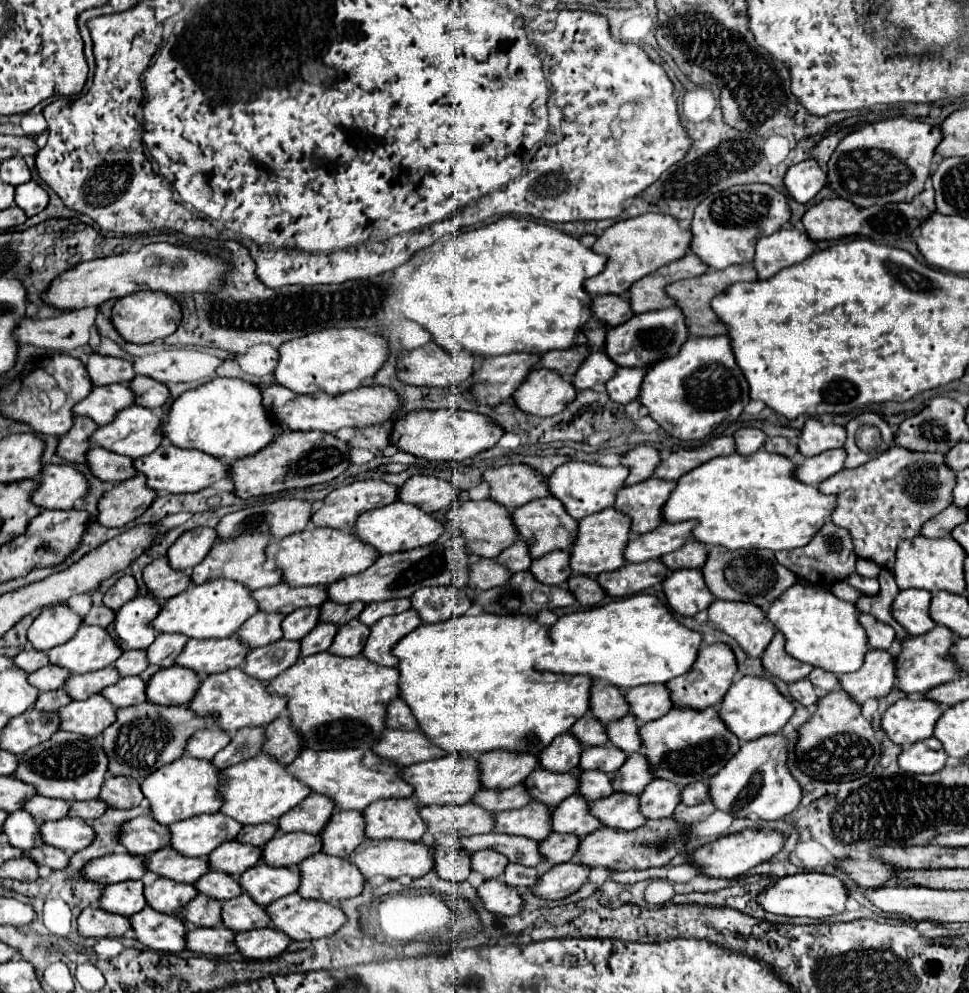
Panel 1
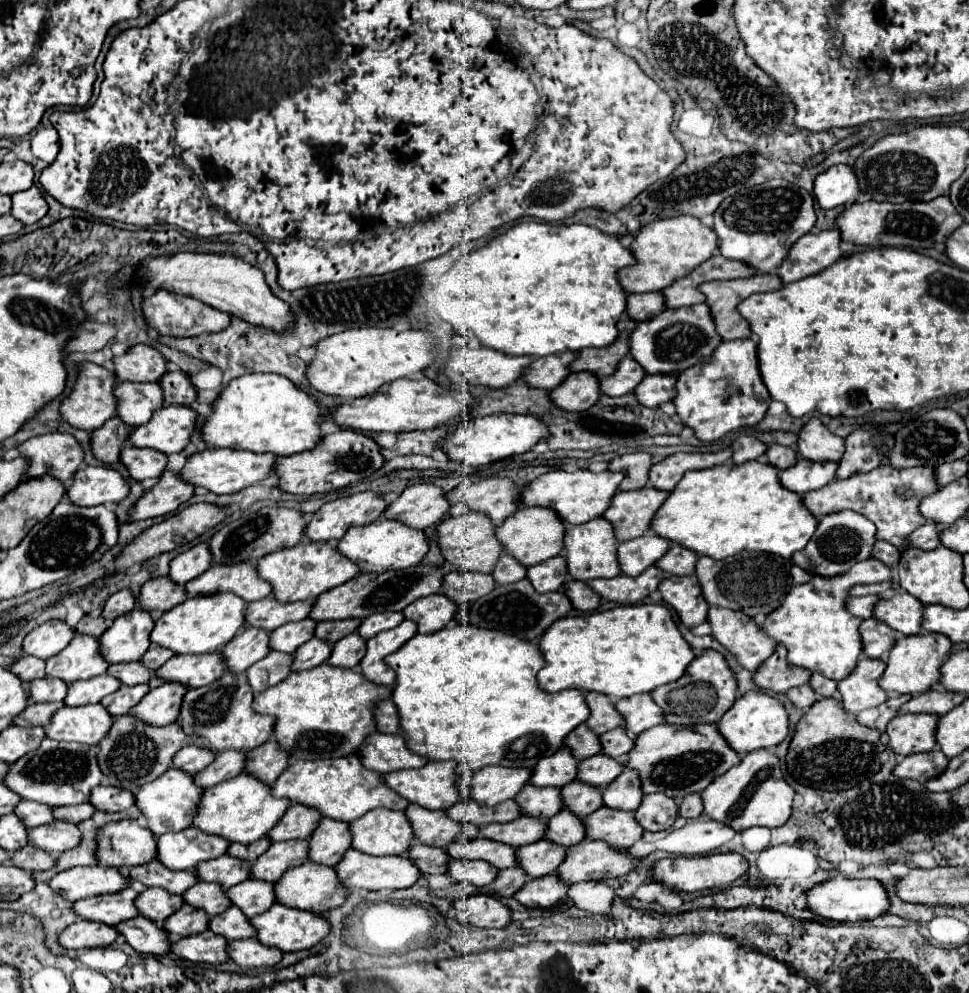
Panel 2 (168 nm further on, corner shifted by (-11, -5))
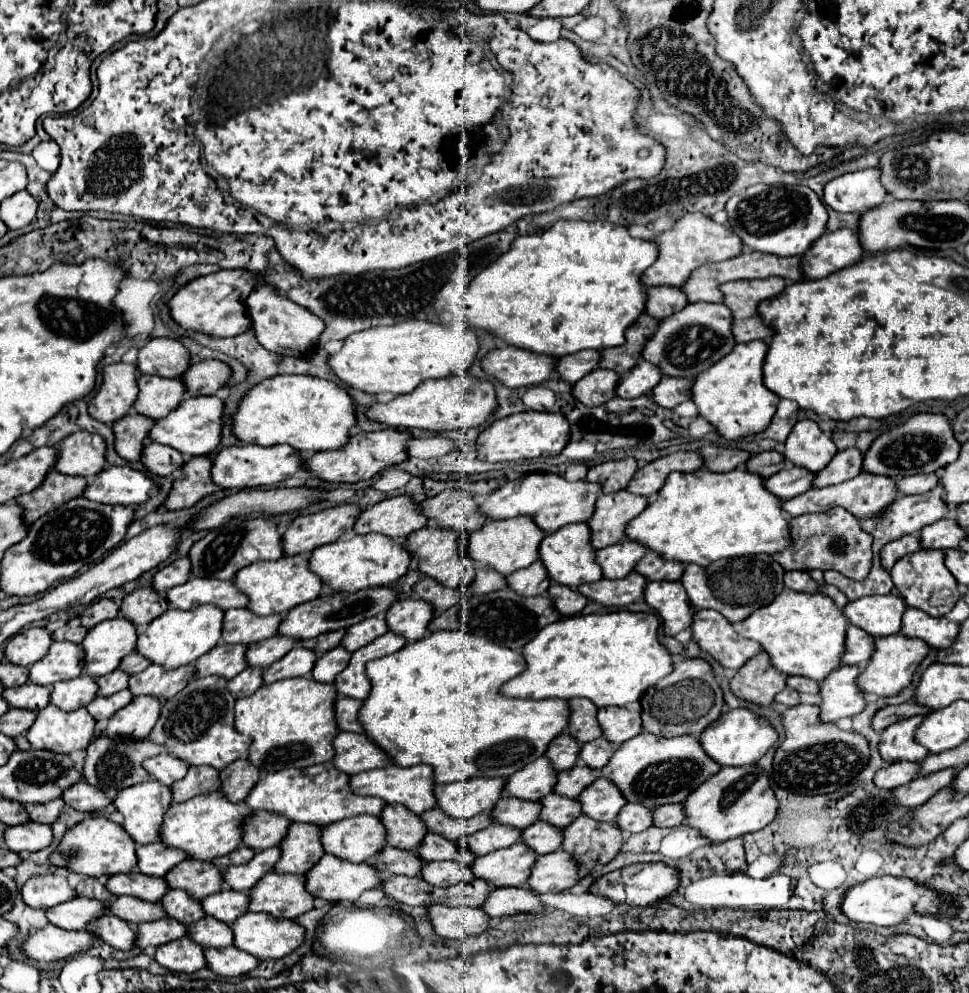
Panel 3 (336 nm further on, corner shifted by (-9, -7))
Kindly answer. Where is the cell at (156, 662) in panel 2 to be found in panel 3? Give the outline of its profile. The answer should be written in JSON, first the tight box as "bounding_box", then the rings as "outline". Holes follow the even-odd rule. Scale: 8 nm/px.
{"bounding_box":[118,652,150,674],"outline":[[[132,652],[130,656],[124,656],[122,658],[122,664],[118,666],[118,670],[122,670],[122,672],[126,672],[126,674],[138,674],[138,672],[142,672],[144,668],[148,668],[150,666],[150,662],[146,660],[146,658],[142,658],[140,654],[136,654],[136,652]]]}

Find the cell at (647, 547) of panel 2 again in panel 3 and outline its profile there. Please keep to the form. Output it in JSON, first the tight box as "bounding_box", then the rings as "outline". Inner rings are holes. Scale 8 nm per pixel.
{"bounding_box":[596,538,646,578],"outline":[[[624,538],[624,542],[596,550],[596,562],[602,568],[604,578],[624,578],[636,566],[636,562],[646,554],[646,548],[638,542]]]}

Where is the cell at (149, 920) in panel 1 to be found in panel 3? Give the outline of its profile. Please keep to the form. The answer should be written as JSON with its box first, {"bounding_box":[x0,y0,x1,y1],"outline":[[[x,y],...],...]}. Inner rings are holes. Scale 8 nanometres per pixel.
{"bounding_box":[88,914,134,950],"outline":[[[104,914],[100,918],[94,918],[88,926],[88,932],[92,932],[98,940],[110,944],[116,950],[130,950],[134,948],[134,928],[130,924],[126,924],[124,920],[112,916],[112,914]]]}

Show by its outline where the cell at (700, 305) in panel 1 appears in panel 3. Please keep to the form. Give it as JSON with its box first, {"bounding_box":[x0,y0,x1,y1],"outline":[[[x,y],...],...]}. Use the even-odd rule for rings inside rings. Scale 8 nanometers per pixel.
{"bounding_box":[722,276,786,342],"outline":[[[770,276],[762,280],[736,280],[722,284],[724,304],[732,308],[732,332],[738,342],[766,340],[774,336],[774,328],[766,326],[758,314],[758,304],[766,298],[778,296],[786,286],[784,278]]]}

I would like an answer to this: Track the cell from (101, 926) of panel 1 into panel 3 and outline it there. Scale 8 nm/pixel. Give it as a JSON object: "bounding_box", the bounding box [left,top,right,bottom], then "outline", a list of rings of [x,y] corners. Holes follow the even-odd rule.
{"bounding_box":[22,924,94,962],"outline":[[[48,924],[46,928],[40,928],[40,930],[34,930],[28,934],[28,938],[22,944],[22,952],[28,958],[38,960],[38,962],[54,962],[54,960],[62,960],[62,958],[86,952],[92,944],[94,944],[94,936],[86,930],[62,930],[58,926]]]}

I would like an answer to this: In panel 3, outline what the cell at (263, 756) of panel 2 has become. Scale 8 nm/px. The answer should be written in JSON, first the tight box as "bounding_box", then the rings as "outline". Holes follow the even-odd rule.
{"bounding_box":[220,760,260,802],"outline":[[[236,760],[234,764],[226,766],[220,772],[220,792],[230,800],[230,802],[242,802],[250,788],[258,782],[260,770],[254,768],[248,760]]]}

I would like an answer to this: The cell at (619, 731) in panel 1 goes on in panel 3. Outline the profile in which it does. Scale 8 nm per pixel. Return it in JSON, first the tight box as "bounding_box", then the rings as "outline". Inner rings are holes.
{"bounding_box":[578,738,614,770],"outline":[[[598,738],[598,740],[582,744],[578,760],[592,770],[600,770],[610,760],[612,754],[614,754],[614,746],[608,740]]]}

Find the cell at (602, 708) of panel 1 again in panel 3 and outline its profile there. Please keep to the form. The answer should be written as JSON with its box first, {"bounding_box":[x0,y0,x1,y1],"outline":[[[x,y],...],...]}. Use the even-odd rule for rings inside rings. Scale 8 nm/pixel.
{"bounding_box":[566,698,602,744],"outline":[[[574,698],[568,702],[568,708],[570,708],[570,720],[566,726],[568,736],[578,740],[580,744],[602,736],[602,730],[596,720],[598,708],[594,708],[594,704],[590,704],[590,700]]]}

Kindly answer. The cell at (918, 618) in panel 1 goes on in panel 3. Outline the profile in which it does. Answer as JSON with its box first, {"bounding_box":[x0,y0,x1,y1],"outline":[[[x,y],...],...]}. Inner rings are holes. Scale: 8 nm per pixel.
{"bounding_box":[842,596,906,638],"outline":[[[864,596],[862,600],[848,602],[842,608],[848,624],[862,628],[874,638],[900,632],[902,614],[906,604],[898,596]]]}

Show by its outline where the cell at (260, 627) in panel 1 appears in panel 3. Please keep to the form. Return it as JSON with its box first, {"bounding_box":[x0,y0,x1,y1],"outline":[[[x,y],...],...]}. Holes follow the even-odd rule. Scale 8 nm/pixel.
{"bounding_box":[194,644,246,680],"outline":[[[218,644],[214,652],[206,652],[202,660],[194,662],[194,678],[202,676],[222,676],[226,680],[234,678],[246,668],[246,646],[242,644]]]}

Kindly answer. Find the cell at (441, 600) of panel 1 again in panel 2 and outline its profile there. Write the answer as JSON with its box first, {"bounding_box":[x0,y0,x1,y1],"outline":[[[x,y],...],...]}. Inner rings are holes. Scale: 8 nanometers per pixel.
{"bounding_box":[402,594,460,634],"outline":[[[432,594],[414,600],[402,614],[418,624],[420,634],[430,634],[446,628],[446,624],[456,618],[458,610],[460,606],[456,606],[456,602],[452,602],[446,594]]]}

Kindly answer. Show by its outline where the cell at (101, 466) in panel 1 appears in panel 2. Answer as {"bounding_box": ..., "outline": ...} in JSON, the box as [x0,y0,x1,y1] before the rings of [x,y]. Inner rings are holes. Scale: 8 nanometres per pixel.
{"bounding_box":[120,446,168,480],"outline":[[[124,446],[120,452],[120,462],[126,466],[128,474],[132,480],[146,480],[146,478],[158,478],[164,468],[168,458],[158,452],[158,450],[150,450],[150,448],[132,448],[132,446]]]}

